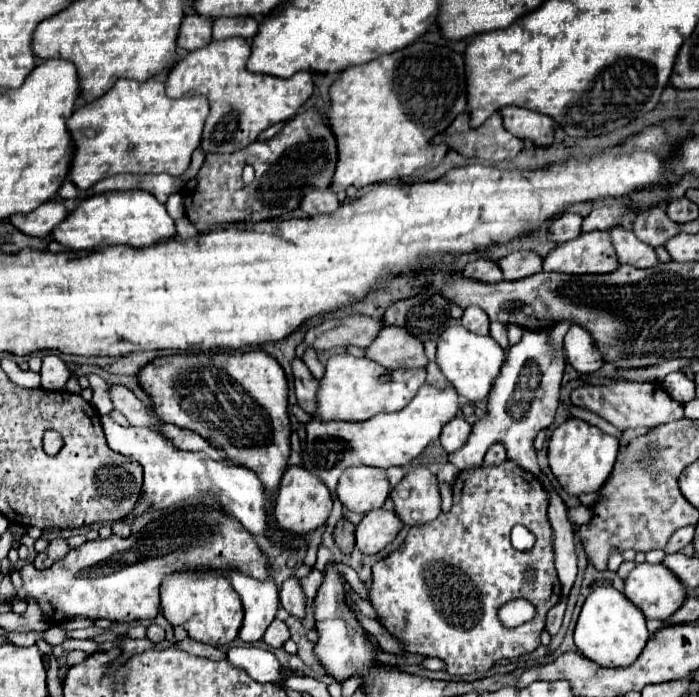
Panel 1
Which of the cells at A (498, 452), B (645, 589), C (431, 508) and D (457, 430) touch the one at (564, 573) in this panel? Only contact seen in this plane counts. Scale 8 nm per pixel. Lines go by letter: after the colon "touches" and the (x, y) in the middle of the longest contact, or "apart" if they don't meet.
A: apart
B: apart
C: apart
D: apart

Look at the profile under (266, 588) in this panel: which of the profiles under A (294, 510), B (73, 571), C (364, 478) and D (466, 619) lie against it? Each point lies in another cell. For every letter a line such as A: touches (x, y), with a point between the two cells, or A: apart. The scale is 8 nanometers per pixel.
A: apart
B: touches (247, 574)
C: apart
D: apart

